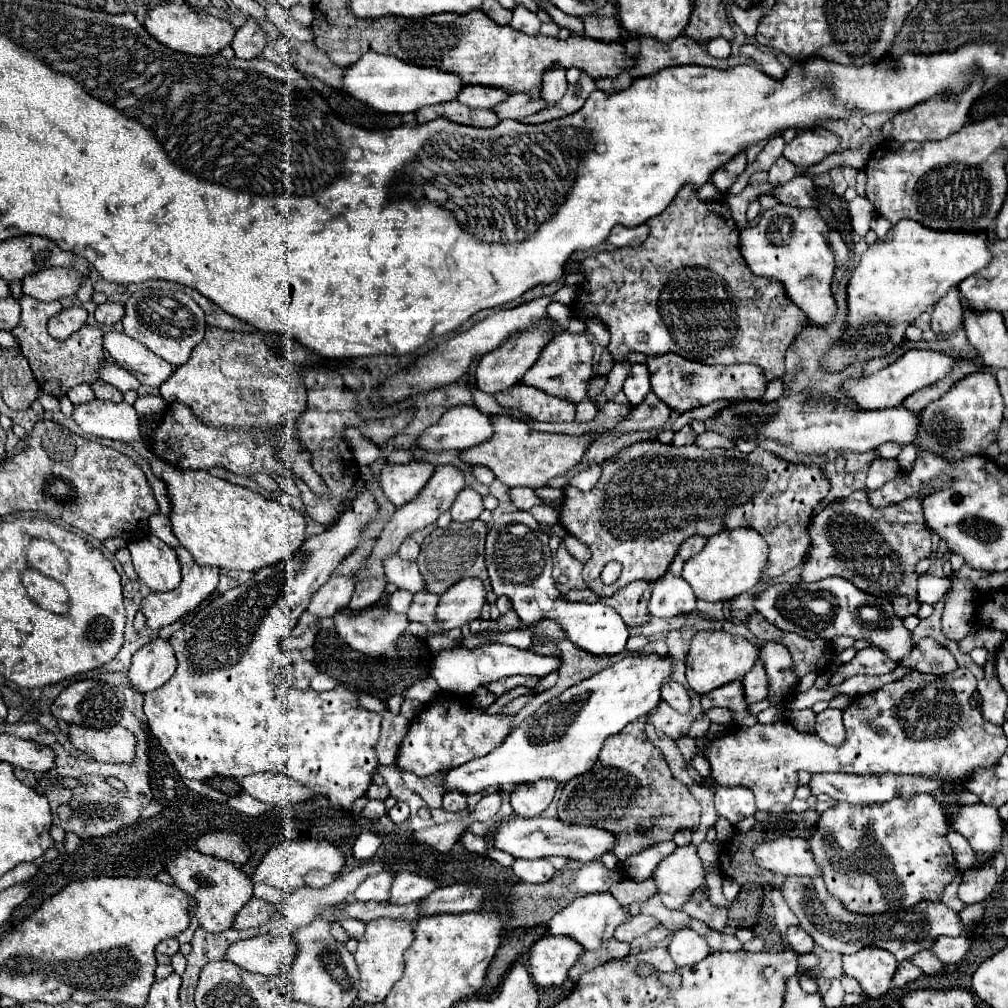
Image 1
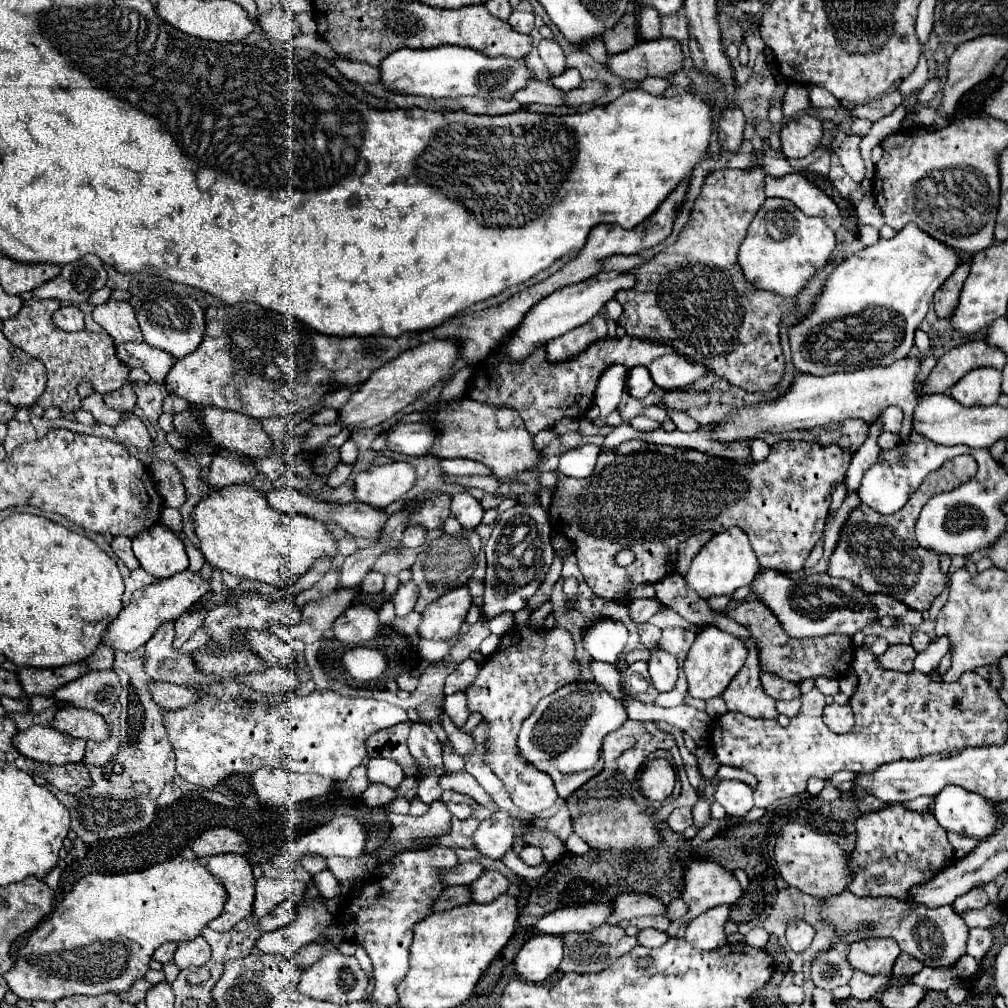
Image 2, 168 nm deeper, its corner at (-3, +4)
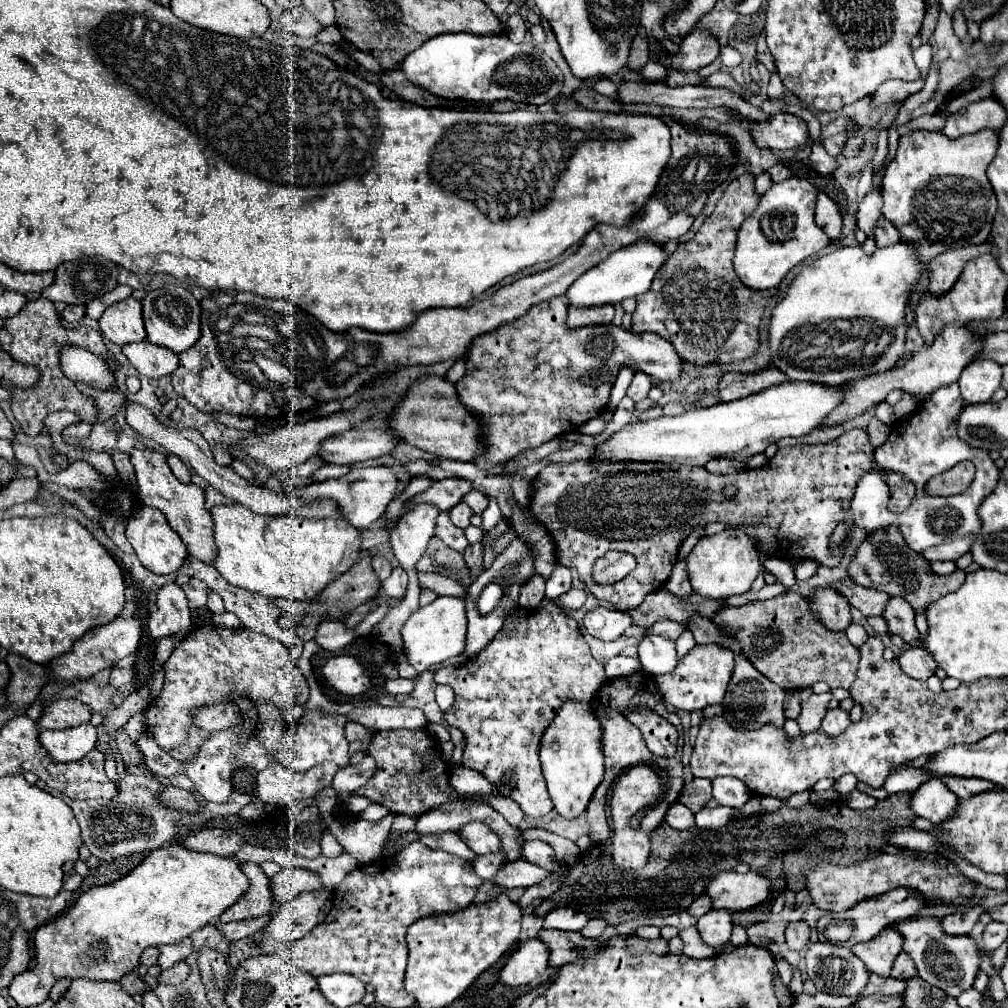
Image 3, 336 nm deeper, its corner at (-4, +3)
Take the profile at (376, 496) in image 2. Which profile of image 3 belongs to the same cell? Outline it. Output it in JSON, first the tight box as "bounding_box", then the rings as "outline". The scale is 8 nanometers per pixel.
{"bounding_box":[293,465,399,529],"outline":[[[377,465],[377,467],[367,467],[367,469],[353,469],[339,479],[327,479],[327,481],[313,483],[303,489],[293,489],[293,497],[297,501],[301,501],[301,497],[303,501],[313,501],[321,497],[335,499],[337,505],[343,509],[343,515],[353,527],[367,529],[373,521],[377,521],[385,513],[385,507],[397,497],[397,487],[399,487],[399,479],[395,475],[395,469],[387,465]]]}

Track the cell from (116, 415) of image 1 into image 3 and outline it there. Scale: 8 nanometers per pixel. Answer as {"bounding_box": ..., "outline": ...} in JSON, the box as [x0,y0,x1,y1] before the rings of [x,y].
{"bounding_box":[129,448,215,563],"outline":[[[133,448],[129,457],[135,467],[139,497],[143,499],[143,503],[165,513],[169,525],[179,533],[179,537],[187,545],[187,551],[193,557],[197,557],[205,563],[213,563],[213,557],[215,557],[213,521],[211,521],[209,511],[205,509],[205,491],[199,485],[181,485],[175,479],[175,475],[171,473],[171,469],[167,465],[167,457],[155,449]]]}

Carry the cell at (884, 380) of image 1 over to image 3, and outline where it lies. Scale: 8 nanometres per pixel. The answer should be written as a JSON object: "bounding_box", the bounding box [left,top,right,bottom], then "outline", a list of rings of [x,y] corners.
{"bounding_box":[593,381,843,465],"outline":[[[787,381],[731,403],[717,403],[677,417],[659,417],[647,423],[625,425],[597,447],[593,459],[665,461],[683,465],[705,465],[715,457],[747,461],[751,455],[763,453],[771,443],[777,443],[783,437],[803,437],[811,433],[843,403],[843,397],[843,385],[833,387],[811,381]]]}

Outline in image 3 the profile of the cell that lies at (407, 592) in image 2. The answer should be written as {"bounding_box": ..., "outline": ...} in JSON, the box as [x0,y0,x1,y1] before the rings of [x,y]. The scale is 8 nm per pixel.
{"bounding_box":[381,567,407,601],"outline":[[[399,567],[399,569],[393,569],[393,573],[389,575],[387,581],[383,581],[383,587],[381,591],[391,597],[391,599],[397,599],[401,601],[407,593],[407,573]]]}

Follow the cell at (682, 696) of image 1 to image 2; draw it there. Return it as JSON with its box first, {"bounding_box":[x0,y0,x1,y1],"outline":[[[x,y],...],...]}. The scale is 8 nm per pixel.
{"bounding_box":[648,650,678,692],"outline":[[[652,650],[652,656],[648,660],[648,670],[652,684],[658,692],[668,692],[674,688],[678,678],[678,662],[676,656],[664,652],[664,650]]]}

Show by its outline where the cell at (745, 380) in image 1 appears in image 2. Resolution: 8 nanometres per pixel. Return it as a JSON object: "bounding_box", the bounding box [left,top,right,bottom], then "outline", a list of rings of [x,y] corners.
{"bounding_box":[466,334,708,436],"outline":[[[628,334],[622,338],[606,336],[602,340],[596,340],[584,352],[564,362],[548,362],[544,348],[536,348],[522,362],[508,362],[502,352],[502,346],[506,344],[506,340],[508,336],[504,336],[500,344],[474,368],[474,376],[468,384],[466,396],[476,402],[484,402],[492,406],[516,408],[524,420],[526,430],[532,436],[538,434],[540,430],[554,428],[562,418],[578,420],[586,416],[582,412],[588,412],[590,406],[594,404],[598,378],[612,364],[624,364],[626,368],[646,366],[654,384],[664,390],[680,390],[708,372],[706,368],[702,368],[702,364],[696,364],[694,360],[674,352],[674,348],[666,344],[630,338]]]}

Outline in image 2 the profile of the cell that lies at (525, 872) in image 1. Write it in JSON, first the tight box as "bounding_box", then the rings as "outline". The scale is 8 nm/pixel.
{"bounding_box":[520,846,544,866],"outline":[[[524,846],[522,852],[520,852],[520,858],[528,864],[528,866],[538,866],[544,862],[544,856],[542,856],[542,850],[536,848],[536,846]]]}

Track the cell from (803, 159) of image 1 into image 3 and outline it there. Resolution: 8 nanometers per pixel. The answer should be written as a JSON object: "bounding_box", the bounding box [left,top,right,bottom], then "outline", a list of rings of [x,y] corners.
{"bounding_box":[753,113,807,149],"outline":[[[777,113],[767,123],[755,123],[753,141],[761,149],[799,149],[807,145],[807,123],[791,113]]]}

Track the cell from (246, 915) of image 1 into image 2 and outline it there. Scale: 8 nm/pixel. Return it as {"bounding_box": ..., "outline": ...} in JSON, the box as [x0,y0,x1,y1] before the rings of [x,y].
{"bounding_box":[254,876,306,916],"outline":[[[262,876],[256,882],[256,902],[254,902],[254,916],[266,916],[276,904],[284,900],[294,900],[296,904],[302,902],[306,892],[306,884],[300,880],[282,880],[282,878],[266,878]]]}

